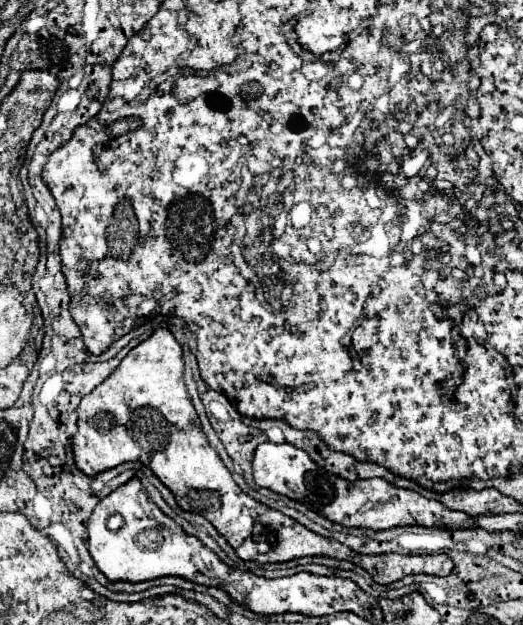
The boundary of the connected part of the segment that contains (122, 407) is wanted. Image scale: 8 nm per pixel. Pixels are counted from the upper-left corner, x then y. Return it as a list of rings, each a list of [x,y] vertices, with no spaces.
[[[165,328],[155,330],[151,338],[135,346],[121,360],[117,370],[81,400],[77,414],[79,430],[71,438],[71,446],[75,466],[83,474],[97,476],[123,462],[141,462],[149,466],[173,492],[179,508],[205,516],[241,560],[267,564],[305,556],[333,556],[355,562],[383,586],[397,582],[407,574],[449,576],[453,570],[453,562],[447,554],[361,556],[345,544],[319,536],[293,518],[257,504],[247,496],[235,484],[231,472],[201,432],[197,412],[183,380],[181,344]]]

